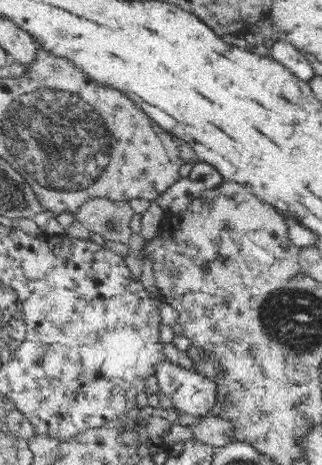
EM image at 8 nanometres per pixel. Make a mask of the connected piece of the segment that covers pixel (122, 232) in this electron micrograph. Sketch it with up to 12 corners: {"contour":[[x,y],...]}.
{"contour":[[90,198],[73,213],[89,231],[128,245],[129,202]]}

